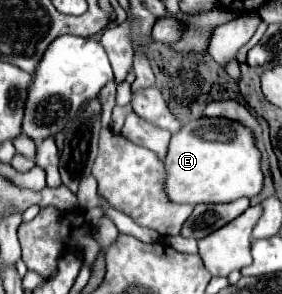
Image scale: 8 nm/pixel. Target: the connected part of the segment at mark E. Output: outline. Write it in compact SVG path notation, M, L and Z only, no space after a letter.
M195 119L191 123L185 123L179 133L171 135L167 157L165 157L165 193L169 201L175 203L231 203L239 197L253 197L263 187L263 171L261 171L261 153L255 147L253 133L229 119Z

